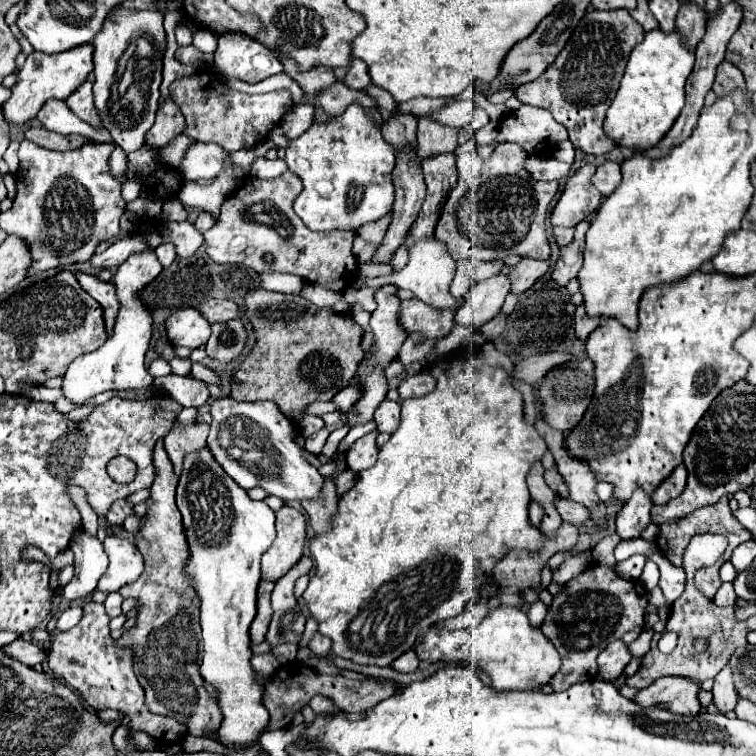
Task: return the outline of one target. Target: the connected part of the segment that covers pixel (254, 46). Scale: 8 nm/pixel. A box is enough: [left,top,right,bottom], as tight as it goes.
[214,33,284,83]

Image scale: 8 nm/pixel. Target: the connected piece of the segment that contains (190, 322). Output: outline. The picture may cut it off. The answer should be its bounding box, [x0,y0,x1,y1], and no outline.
[166,309,210,349]

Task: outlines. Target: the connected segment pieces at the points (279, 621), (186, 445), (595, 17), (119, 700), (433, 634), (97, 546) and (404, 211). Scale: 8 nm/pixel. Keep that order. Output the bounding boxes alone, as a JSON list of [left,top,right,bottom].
[[266,557,312,645],[164,419,208,475],[516,9,642,155],[48,601,186,743],[416,605,560,691],[62,531,108,601],[370,149,426,265]]

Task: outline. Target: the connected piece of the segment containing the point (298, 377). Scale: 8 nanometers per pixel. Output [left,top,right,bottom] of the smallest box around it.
[230,289,364,425]

